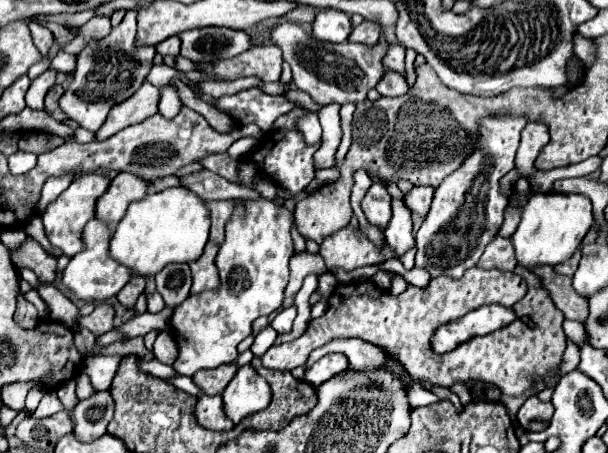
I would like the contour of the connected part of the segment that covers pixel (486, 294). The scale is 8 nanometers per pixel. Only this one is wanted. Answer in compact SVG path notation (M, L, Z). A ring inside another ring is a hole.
M478 266L464 272L460 280L452 282L448 276L438 276L428 288L410 286L400 296L378 290L372 282L340 284L330 298L330 308L326 314L312 320L300 338L270 346L262 356L262 366L270 370L294 370L306 364L312 350L332 342L334 338L362 338L366 342L384 346L408 368L408 374L414 380L430 380L432 384L446 388L458 380L482 380L496 384L504 396L522 396L532 388L532 380L543 380L549 388L554 388L561 379L558 370L566 350L562 324L530 328L522 320L516 320L486 336L474 336L468 342L458 344L452 352L436 354L432 350L432 336L442 324L450 324L484 304L514 306L526 296L526 292L526 282L520 276L500 270L482 270Z

